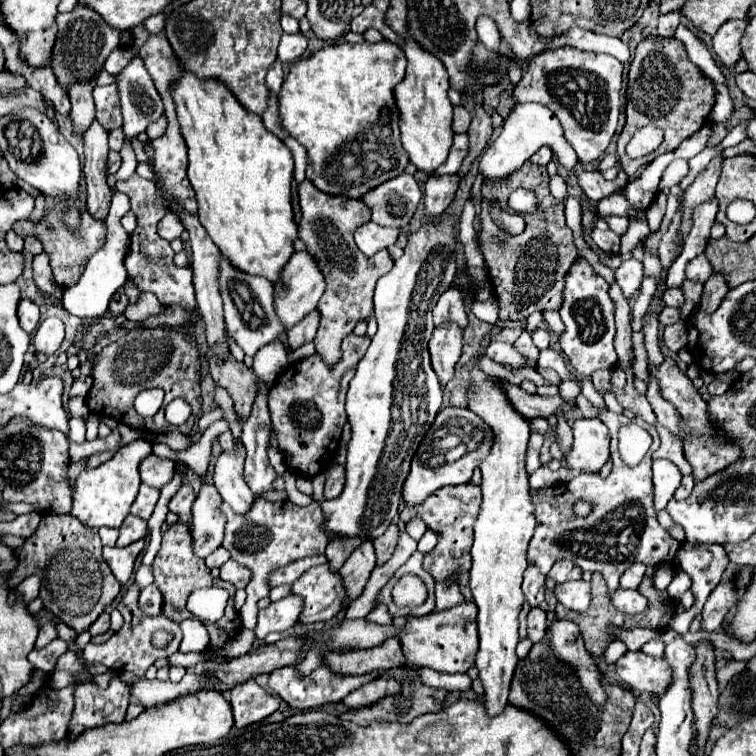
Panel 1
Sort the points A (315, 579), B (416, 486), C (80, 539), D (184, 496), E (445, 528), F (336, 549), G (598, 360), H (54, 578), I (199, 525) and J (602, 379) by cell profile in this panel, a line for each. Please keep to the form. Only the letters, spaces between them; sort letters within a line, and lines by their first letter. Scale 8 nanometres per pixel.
A
B
C H
D
E
F
G
I
J

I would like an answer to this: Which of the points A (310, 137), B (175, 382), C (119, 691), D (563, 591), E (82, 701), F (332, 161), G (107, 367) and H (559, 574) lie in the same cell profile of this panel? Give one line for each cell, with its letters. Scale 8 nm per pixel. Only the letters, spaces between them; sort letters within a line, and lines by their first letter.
A F
B G
C E
D
H

